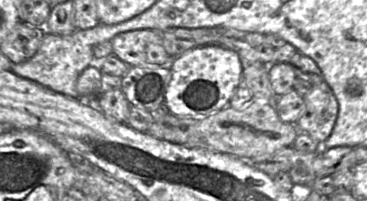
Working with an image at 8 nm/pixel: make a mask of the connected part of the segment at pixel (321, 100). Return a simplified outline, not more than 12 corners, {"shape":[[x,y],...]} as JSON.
{"shape":[[325,81],[303,99],[295,125],[323,143],[335,126],[338,101]]}

